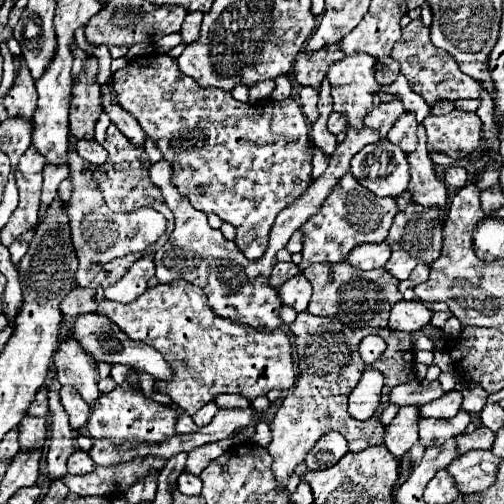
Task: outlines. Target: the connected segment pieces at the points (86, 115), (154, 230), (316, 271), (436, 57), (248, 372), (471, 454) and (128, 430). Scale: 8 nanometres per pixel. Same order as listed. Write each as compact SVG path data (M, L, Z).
M89 55L89 57L93 57L93 61L89 61L89 65L85 65L85 69L77 75L77 79L75 79L75 83L73 83L73 97L71 97L71 109L69 109L71 133L73 133L73 137L77 137L77 139L93 139L93 137L95 137L95 123L99 121L99 115L101 115L101 111L103 111L103 107L101 107L101 87L99 87L99 83L95 81L97 71L99 71L99 63L97 63L97 57L95 57L95 55Z
M69 149L69 179L73 183L73 193L67 203L67 217L69 217L69 227L71 227L71 241L79 259L79 269L75 273L75 283L85 287L89 285L95 275L101 271L101 267L125 253L131 251L143 251L149 245L153 245L165 231L165 217L149 207L143 207L135 213L113 213L107 205L105 199L99 191L97 181L93 181L93 167L89 161L77 155L77 151Z
M341 261L337 265L311 265L303 271L303 275L313 285L309 313L321 317L339 317L345 325L387 327L391 307L403 299L397 289L399 281L385 269L371 269L369 273L363 273L361 269L351 267L347 261Z
M421 19L411 21L407 27L403 27L403 35L395 43L393 53L391 53L391 57L395 61L399 61L401 73L409 81L411 91L421 95L429 105L435 105L437 101L443 101L443 99L449 99L449 101L477 99L481 95L481 85L477 81L473 81L471 77L467 77L459 69L459 65L453 61L453 57L449 57L449 53L445 53L445 49L437 49L429 41L431 39L429 33L431 33L429 27L425 27Z
M177 279L165 285L147 287L145 293L131 303L103 301L103 305L97 307L97 313L109 317L115 325L119 325L129 339L153 345L167 359L175 375L171 381L155 381L155 385L161 393L167 393L173 399L173 403L179 405L189 415L199 411L205 403L209 403L215 395L221 395L221 393L237 393L251 403L259 395L267 395L271 389L289 389L295 383L291 339L281 329L261 331L249 325L231 323L229 319L217 317L209 309L205 293L187 281Z
M467 451L447 467L447 473L455 479L457 489L467 495L489 489L495 483L497 467L499 459L491 451Z
M129 383L117 385L111 393L101 395L87 422L86 428L92 438L107 438L114 444L123 445L127 441L131 443L163 443L169 437L175 435L177 425L177 411L167 409L153 399L147 399L141 389L129 389Z

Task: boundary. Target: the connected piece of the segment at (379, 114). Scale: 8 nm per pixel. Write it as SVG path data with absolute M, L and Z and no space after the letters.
M399 99L391 101L391 103L381 103L365 117L365 127L377 131L381 139L387 139L389 129L395 125L395 121L397 121L397 117L401 117L401 113L403 113L403 105Z

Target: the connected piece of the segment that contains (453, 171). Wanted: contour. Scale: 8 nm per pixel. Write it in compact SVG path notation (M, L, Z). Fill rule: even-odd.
M447 167L443 171L443 179L451 189L461 189L469 181L469 173L463 167Z

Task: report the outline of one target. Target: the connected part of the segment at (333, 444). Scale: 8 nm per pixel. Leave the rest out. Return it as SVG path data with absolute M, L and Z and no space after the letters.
M327 433L323 435L315 447L309 451L309 455L305 457L305 463L311 471L317 471L317 469L329 469L333 467L345 453L349 451L347 447L347 441L341 433Z

